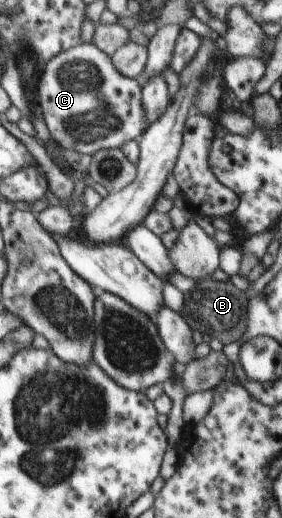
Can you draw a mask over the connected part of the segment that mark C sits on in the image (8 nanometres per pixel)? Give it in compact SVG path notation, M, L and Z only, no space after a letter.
M91 43L81 44L60 52L45 63L38 80L36 98L39 110L51 136L63 149L77 150L93 156L103 149L117 149L124 142L136 140L147 130L141 100L141 84L134 78L121 74L111 57Z

